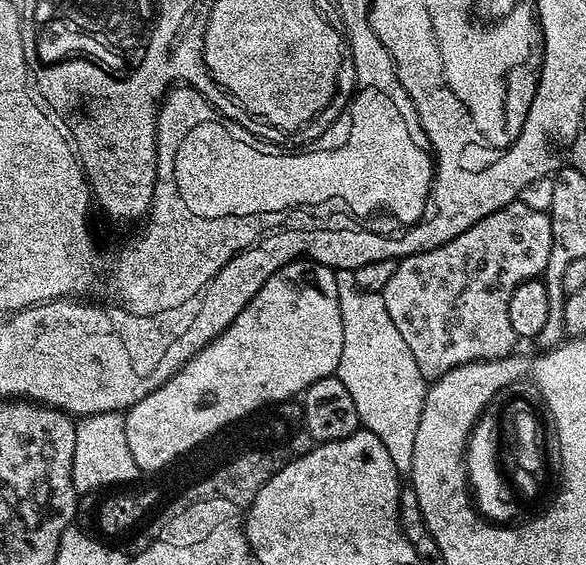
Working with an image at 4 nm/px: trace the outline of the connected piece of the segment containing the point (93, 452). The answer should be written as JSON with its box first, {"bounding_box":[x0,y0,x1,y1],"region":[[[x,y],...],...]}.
{"bounding_box":[73,412,139,494],"region":[[[100,412],[86,416],[77,424],[73,455],[73,485],[78,494],[105,488],[108,484],[129,484],[139,476],[139,469],[127,446],[125,418],[120,412]]]}

